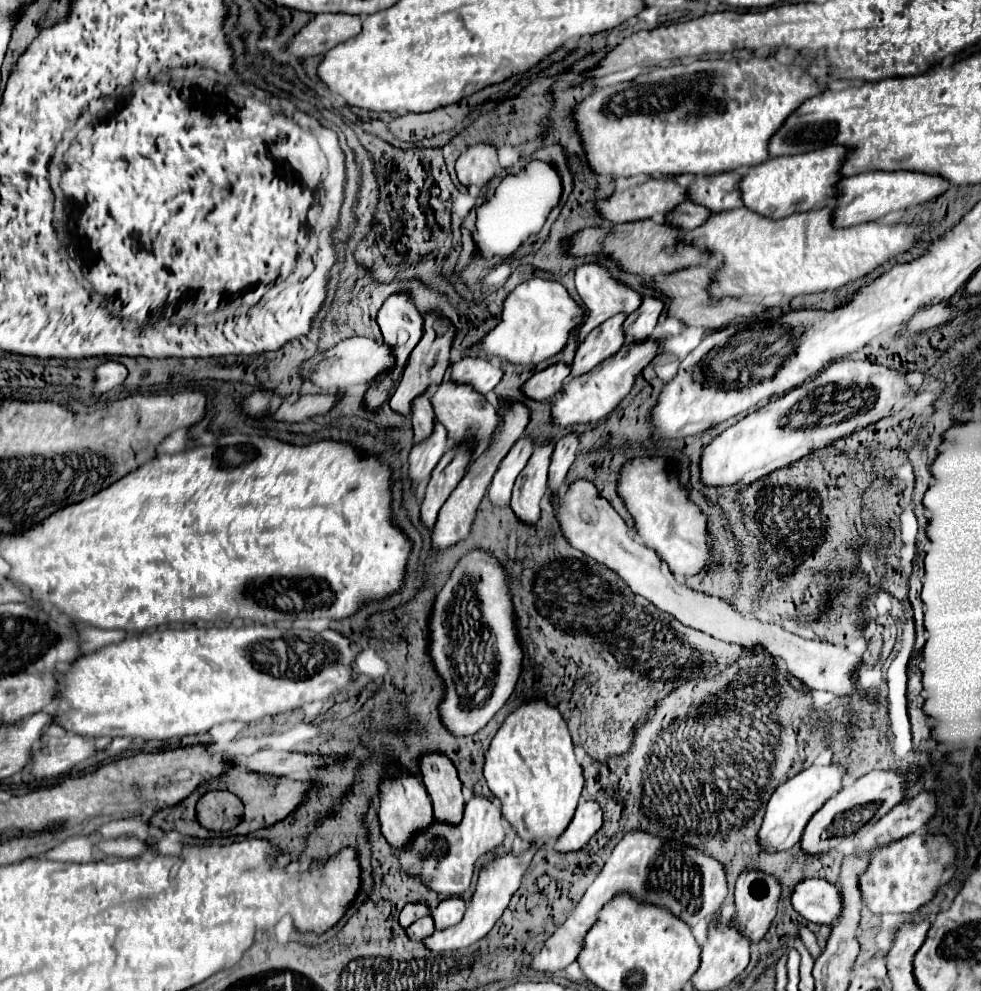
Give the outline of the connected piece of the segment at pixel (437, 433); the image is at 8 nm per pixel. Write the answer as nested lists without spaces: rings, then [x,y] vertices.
[[[435,421],[435,431],[423,443],[413,443],[409,455],[409,477],[415,485],[423,485],[443,453],[447,451],[447,431],[441,423]]]

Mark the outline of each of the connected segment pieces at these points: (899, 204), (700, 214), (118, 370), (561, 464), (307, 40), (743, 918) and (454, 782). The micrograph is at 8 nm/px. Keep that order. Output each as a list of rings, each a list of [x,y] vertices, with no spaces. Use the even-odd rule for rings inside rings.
[[[873,171],[873,173],[847,177],[839,183],[841,195],[839,195],[839,205],[835,207],[835,227],[849,227],[849,225],[883,219],[891,211],[927,203],[939,197],[941,193],[945,193],[949,187],[951,187],[949,179],[923,171],[891,171],[891,173]]]
[[[681,203],[671,215],[667,215],[667,221],[671,225],[677,225],[681,231],[691,231],[699,227],[699,223],[705,223],[713,211],[707,211],[705,207],[695,207],[695,203]]]
[[[105,361],[95,369],[95,381],[91,385],[91,397],[101,397],[113,387],[121,385],[127,377],[127,369],[121,363],[115,361]]]
[[[567,433],[565,437],[561,437],[555,443],[555,451],[553,451],[551,467],[549,467],[549,491],[555,495],[559,495],[563,481],[565,481],[565,475],[567,475],[571,463],[575,461],[577,445],[579,445],[577,433]]]
[[[321,13],[315,15],[289,43],[289,53],[295,57],[321,55],[361,31],[363,21],[359,15],[349,13]]]
[[[749,871],[737,879],[735,885],[735,915],[731,925],[751,939],[751,943],[759,943],[775,913],[781,889],[775,879]]]
[[[425,755],[421,757],[421,777],[433,801],[435,819],[445,825],[457,825],[463,819],[465,801],[453,763],[445,755]]]

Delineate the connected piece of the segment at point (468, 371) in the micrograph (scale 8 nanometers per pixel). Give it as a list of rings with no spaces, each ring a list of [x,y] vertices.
[[[465,357],[453,363],[451,379],[455,383],[469,383],[481,395],[487,395],[501,381],[503,369],[485,357]]]

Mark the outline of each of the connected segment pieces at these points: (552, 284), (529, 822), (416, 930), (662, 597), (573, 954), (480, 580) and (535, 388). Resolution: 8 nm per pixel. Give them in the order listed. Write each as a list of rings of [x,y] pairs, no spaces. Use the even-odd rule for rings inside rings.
[[[533,277],[511,291],[503,303],[501,321],[477,343],[477,351],[513,364],[535,366],[557,355],[557,349],[563,351],[585,317],[587,311],[583,311],[583,303],[575,301],[561,281]]]
[[[543,699],[523,703],[513,711],[485,755],[485,779],[491,793],[501,801],[503,819],[525,843],[539,847],[559,839],[573,819],[583,789],[583,773],[561,713]]]
[[[423,917],[423,919],[419,919],[419,921],[415,921],[413,925],[409,925],[407,929],[407,937],[411,939],[411,941],[423,941],[427,935],[433,935],[433,919],[431,917]]]
[[[577,481],[571,483],[563,497],[549,495],[549,505],[553,507],[555,519],[565,535],[565,539],[571,543],[571,547],[583,551],[585,555],[593,557],[595,561],[607,565],[609,569],[617,571],[621,579],[627,581],[627,585],[655,603],[661,611],[671,613],[681,623],[699,629],[715,639],[737,643],[743,647],[765,647],[771,655],[779,655],[787,661],[789,671],[801,679],[809,689],[821,689],[821,691],[833,691],[837,695],[853,695],[859,689],[859,679],[855,669],[861,665],[861,659],[853,653],[849,653],[843,647],[835,647],[825,641],[807,641],[799,635],[785,631],[783,627],[775,623],[763,623],[755,617],[747,619],[743,617],[733,605],[725,603],[719,597],[711,597],[699,591],[689,589],[687,585],[679,583],[675,575],[669,571],[669,567],[655,555],[655,551],[647,549],[643,543],[637,543],[625,525],[625,521],[617,515],[617,511],[597,493],[595,485],[591,481]]]
[[[643,831],[627,833],[617,847],[613,849],[609,861],[605,863],[599,877],[585,891],[583,899],[577,903],[573,913],[567,917],[563,925],[545,941],[541,953],[533,959],[535,971],[561,971],[577,961],[579,951],[583,951],[583,939],[587,931],[595,925],[595,919],[605,903],[609,903],[615,895],[629,893],[639,903],[659,905],[677,919],[683,919],[689,927],[695,927],[701,919],[715,915],[727,895],[725,871],[719,861],[689,849],[679,843],[663,841],[659,837],[651,837]]]
[[[469,551],[457,563],[449,581],[437,595],[433,617],[429,621],[429,629],[431,629],[429,653],[435,663],[435,669],[439,671],[439,675],[447,685],[447,695],[439,705],[439,713],[441,713],[443,725],[453,735],[467,737],[477,733],[505,705],[505,701],[515,689],[523,651],[517,641],[517,633],[513,625],[513,607],[507,591],[509,589],[507,589],[505,571],[499,567],[499,563],[495,563],[495,559],[483,551]]]
[[[555,363],[555,365],[549,365],[547,369],[535,373],[525,385],[523,385],[523,391],[525,395],[529,395],[531,399],[535,401],[543,401],[543,399],[551,399],[557,391],[563,389],[563,383],[565,379],[569,377],[571,369],[569,365],[565,363]]]

